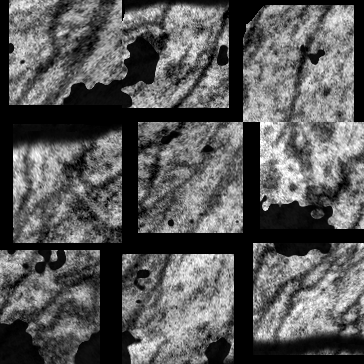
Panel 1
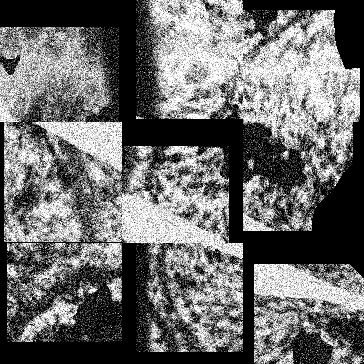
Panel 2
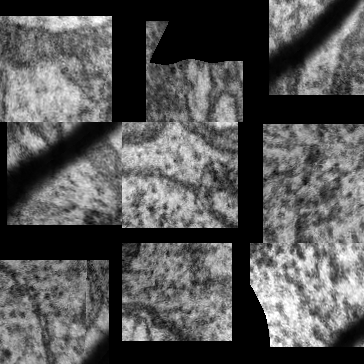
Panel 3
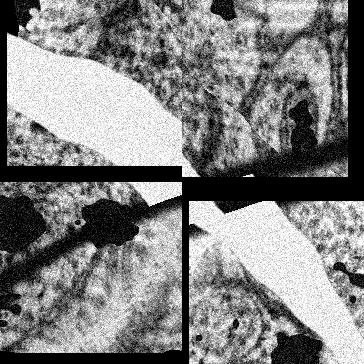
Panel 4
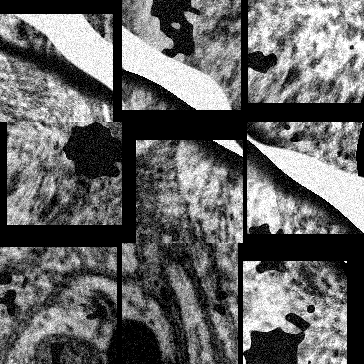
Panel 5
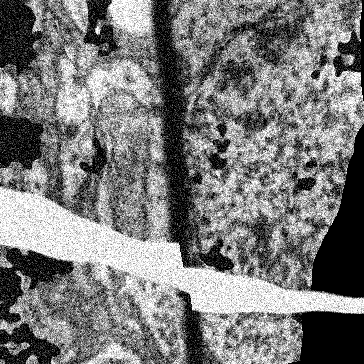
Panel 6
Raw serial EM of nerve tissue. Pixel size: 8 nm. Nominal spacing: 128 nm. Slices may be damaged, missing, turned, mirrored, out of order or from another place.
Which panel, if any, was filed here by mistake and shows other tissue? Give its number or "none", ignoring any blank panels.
1

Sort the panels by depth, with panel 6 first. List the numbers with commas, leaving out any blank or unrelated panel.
6, 4, 3, 5, 2

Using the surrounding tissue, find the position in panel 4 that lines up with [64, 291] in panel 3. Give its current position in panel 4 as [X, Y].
[222, 71]

